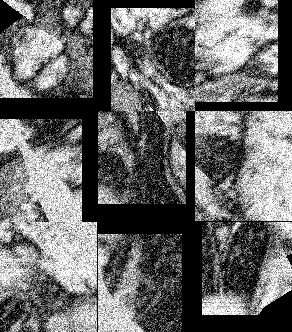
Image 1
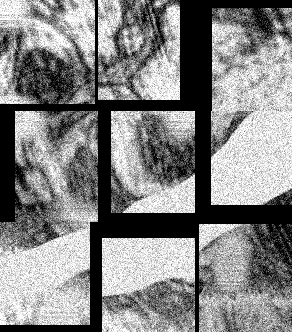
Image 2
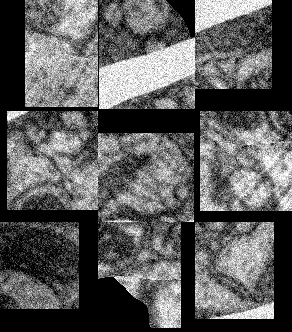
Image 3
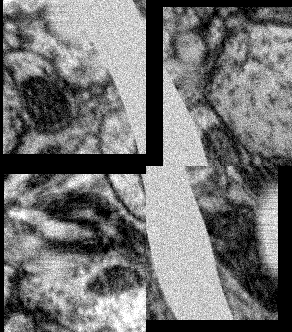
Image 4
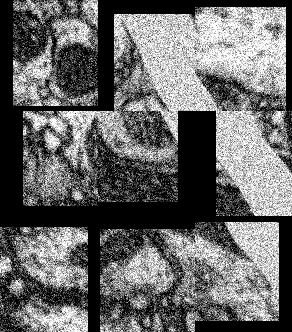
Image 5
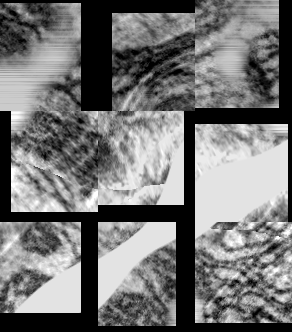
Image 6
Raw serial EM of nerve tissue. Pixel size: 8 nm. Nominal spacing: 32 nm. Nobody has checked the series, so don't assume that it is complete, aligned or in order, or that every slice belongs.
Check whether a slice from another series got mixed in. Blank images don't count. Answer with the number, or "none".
6

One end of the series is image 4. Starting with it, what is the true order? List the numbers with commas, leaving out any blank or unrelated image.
4, 1, 2, 5, 3

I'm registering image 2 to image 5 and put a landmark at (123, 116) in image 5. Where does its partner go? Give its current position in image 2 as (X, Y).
(138, 139)

